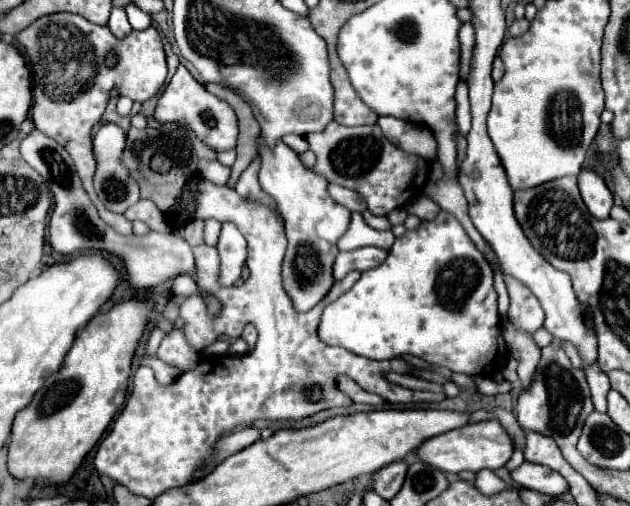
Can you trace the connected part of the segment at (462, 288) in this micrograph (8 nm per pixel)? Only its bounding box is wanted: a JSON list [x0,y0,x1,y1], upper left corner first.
[318,210,508,376]

